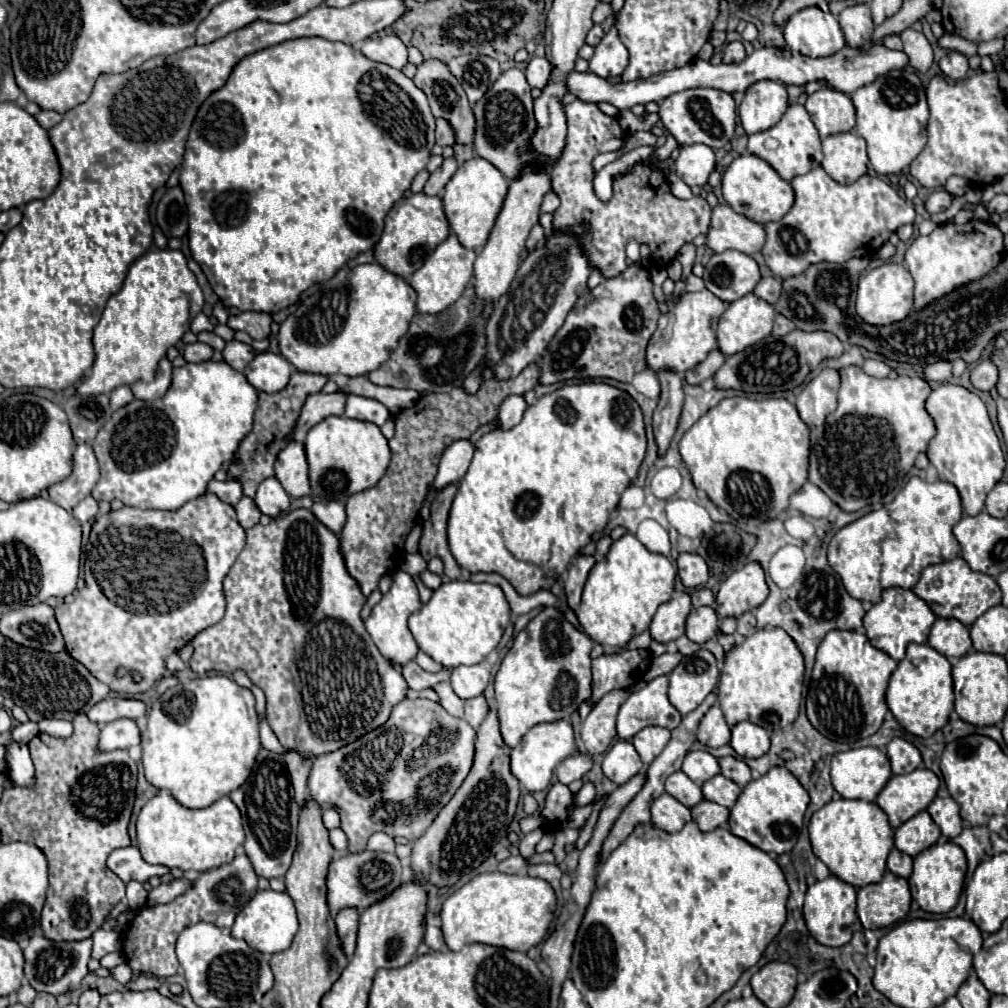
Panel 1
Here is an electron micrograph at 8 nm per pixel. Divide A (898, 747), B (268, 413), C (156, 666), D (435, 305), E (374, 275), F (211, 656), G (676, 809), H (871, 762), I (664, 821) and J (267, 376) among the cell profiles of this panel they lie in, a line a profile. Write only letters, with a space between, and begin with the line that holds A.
A
B
C
D
E
F
G I
H
J

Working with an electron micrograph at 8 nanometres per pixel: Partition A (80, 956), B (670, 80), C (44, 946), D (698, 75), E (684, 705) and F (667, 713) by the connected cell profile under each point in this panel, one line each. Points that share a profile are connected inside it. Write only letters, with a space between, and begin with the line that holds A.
A C
B D
E
F

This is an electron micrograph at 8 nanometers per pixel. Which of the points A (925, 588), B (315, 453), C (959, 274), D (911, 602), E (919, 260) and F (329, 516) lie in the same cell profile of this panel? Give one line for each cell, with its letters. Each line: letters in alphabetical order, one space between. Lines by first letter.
A
B
C E
D
F

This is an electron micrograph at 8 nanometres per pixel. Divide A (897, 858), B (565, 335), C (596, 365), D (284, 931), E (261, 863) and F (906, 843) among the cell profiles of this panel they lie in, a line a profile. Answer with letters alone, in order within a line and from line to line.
A
B C
D
E
F

